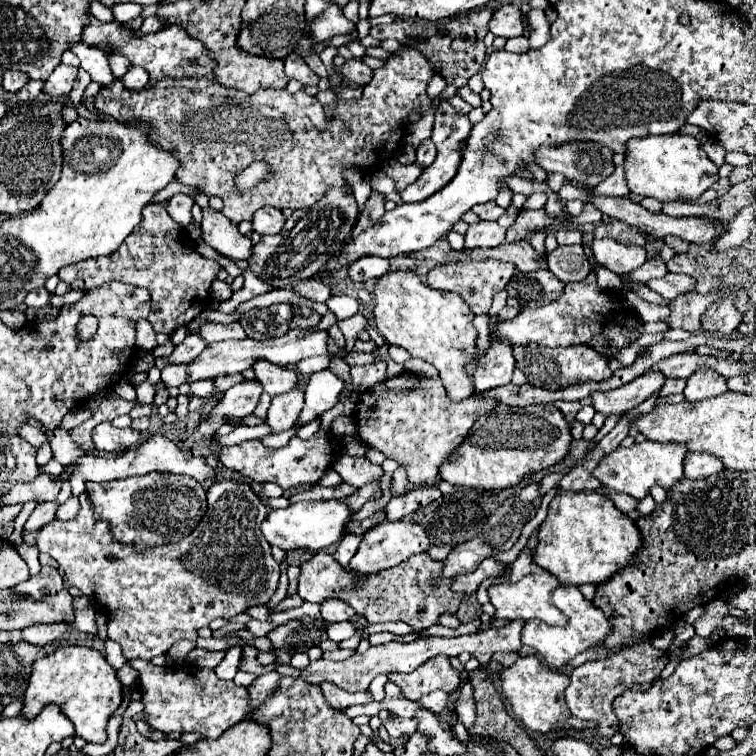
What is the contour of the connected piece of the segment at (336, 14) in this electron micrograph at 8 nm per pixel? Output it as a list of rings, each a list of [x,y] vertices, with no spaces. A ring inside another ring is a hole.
[[[329,6],[321,16],[317,16],[309,24],[309,36],[315,42],[325,42],[337,34],[351,34],[355,30],[355,24],[349,22],[343,12],[337,6]]]

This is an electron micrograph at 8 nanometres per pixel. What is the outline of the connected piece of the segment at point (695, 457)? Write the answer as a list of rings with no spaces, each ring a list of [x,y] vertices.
[[[687,452],[685,460],[683,460],[683,468],[685,468],[685,476],[687,478],[707,478],[713,474],[719,474],[723,470],[723,464],[719,458],[711,456],[711,454],[693,454]]]

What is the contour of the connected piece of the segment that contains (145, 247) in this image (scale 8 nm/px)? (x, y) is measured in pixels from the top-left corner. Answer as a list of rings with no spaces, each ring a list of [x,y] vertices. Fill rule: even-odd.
[[[147,204],[141,224],[129,238],[125,238],[117,252],[101,258],[89,258],[73,266],[63,266],[59,270],[59,278],[71,284],[71,288],[81,288],[85,292],[113,280],[147,288],[151,294],[151,312],[147,320],[156,333],[173,334],[175,328],[185,326],[199,316],[209,300],[211,282],[219,270],[221,266],[217,262],[195,252],[193,240],[167,214],[165,204]]]

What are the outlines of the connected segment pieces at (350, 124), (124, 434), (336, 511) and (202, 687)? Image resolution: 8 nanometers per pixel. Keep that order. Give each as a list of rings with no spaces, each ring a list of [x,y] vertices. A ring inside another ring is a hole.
[[[403,46],[395,56],[385,60],[385,68],[375,70],[373,80],[363,88],[361,100],[339,102],[335,110],[335,120],[329,122],[325,116],[325,108],[317,102],[317,98],[297,92],[289,94],[287,90],[261,90],[255,94],[245,94],[241,90],[225,88],[217,82],[205,78],[181,78],[169,80],[161,78],[157,84],[145,86],[141,92],[129,92],[121,84],[121,80],[113,80],[113,84],[103,86],[99,94],[93,98],[95,108],[103,118],[113,118],[123,124],[141,124],[149,132],[149,138],[157,148],[169,148],[169,152],[177,152],[177,160],[181,160],[181,168],[175,176],[177,182],[199,188],[209,198],[219,196],[225,202],[223,214],[239,224],[243,220],[251,220],[255,210],[263,206],[283,208],[305,208],[313,206],[327,188],[331,186],[349,186],[341,176],[345,166],[355,166],[357,170],[367,170],[371,166],[379,166],[393,156],[399,148],[399,142],[405,132],[405,120],[411,112],[425,114],[431,108],[431,98],[427,96],[427,84],[433,76],[431,64],[425,60],[421,52],[415,48]],[[253,160],[261,160],[271,168],[271,176],[263,178],[255,184],[255,188],[247,192],[239,192],[235,186],[235,176],[249,168]]]
[[[101,422],[93,428],[93,442],[97,450],[113,452],[119,448],[135,448],[141,444],[141,434],[133,428],[113,428],[109,422]]]
[[[341,500],[297,502],[297,504],[289,504],[283,510],[271,510],[269,516],[263,520],[261,530],[271,546],[277,546],[285,552],[293,552],[293,550],[319,552],[341,540],[343,524],[347,524],[349,518],[351,518],[349,508]]]
[[[129,660],[129,664],[141,674],[139,688],[145,692],[143,704],[145,704],[145,712],[149,714],[147,722],[157,730],[163,730],[163,732],[201,732],[205,738],[219,738],[227,728],[239,724],[251,712],[249,692],[241,686],[235,686],[231,680],[219,680],[217,674],[209,668],[187,666],[183,670],[169,670],[165,666],[159,668],[159,666],[153,666],[151,662],[143,662],[143,660]]]

